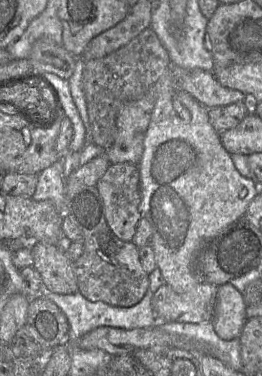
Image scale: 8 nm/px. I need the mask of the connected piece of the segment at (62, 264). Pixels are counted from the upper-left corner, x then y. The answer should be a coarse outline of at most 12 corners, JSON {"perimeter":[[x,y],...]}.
{"perimeter":[[37,243],[32,267],[46,292],[78,292],[65,247]]}

